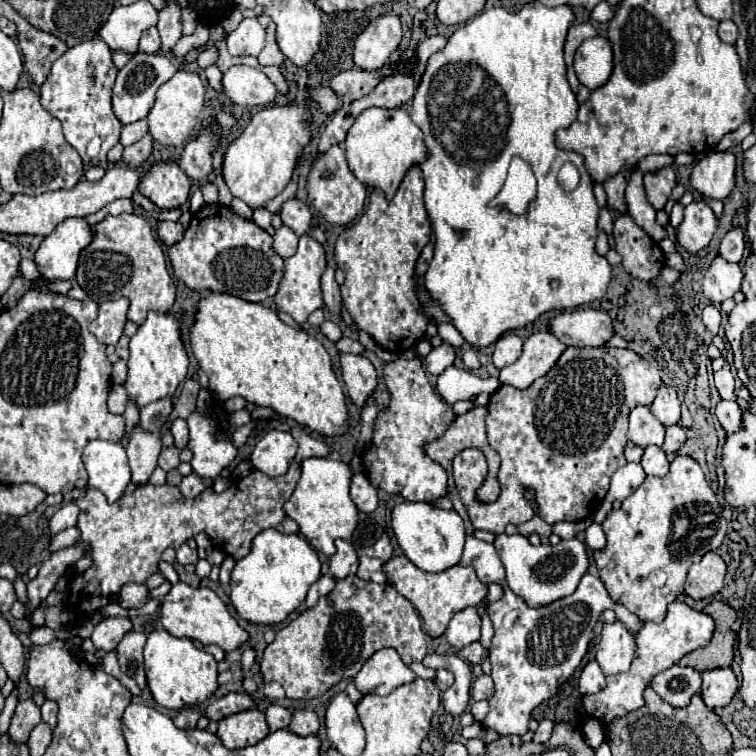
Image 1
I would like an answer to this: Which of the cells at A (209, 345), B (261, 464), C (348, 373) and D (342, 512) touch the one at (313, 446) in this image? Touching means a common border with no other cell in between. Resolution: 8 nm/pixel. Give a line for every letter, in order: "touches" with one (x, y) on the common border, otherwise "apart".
A: touches (310, 431)
B: touches (297, 444)
C: apart
D: touches (312, 456)

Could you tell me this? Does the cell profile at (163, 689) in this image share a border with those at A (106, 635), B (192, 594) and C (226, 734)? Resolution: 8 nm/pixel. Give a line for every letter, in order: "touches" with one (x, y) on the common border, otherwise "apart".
A: apart
B: touches (173, 634)
C: apart

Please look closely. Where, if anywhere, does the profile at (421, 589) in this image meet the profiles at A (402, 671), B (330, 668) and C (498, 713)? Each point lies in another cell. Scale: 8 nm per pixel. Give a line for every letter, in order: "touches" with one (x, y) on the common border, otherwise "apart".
A: apart
B: touches (411, 604)
C: touches (475, 573)

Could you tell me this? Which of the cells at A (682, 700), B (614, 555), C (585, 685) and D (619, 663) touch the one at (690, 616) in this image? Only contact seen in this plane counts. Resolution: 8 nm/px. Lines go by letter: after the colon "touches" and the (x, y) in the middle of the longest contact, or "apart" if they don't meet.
A: touches (661, 672)
B: touches (663, 617)
C: touches (603, 687)
D: touches (631, 661)

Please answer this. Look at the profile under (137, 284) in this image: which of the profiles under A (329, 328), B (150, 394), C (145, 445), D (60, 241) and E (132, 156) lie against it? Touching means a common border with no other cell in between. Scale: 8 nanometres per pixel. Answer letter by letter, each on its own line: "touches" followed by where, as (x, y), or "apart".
A: apart
B: touches (155, 312)
C: apart
D: touches (81, 250)
E: apart

